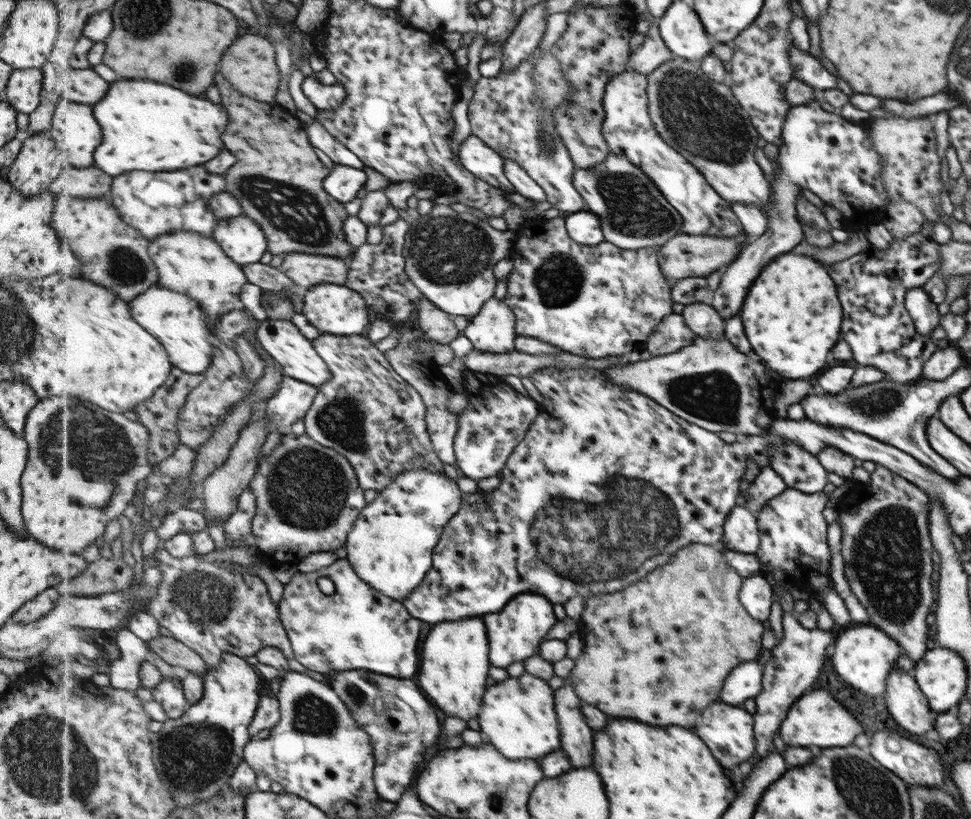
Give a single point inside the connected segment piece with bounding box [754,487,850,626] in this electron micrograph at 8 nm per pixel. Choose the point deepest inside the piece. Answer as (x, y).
(791, 530)

